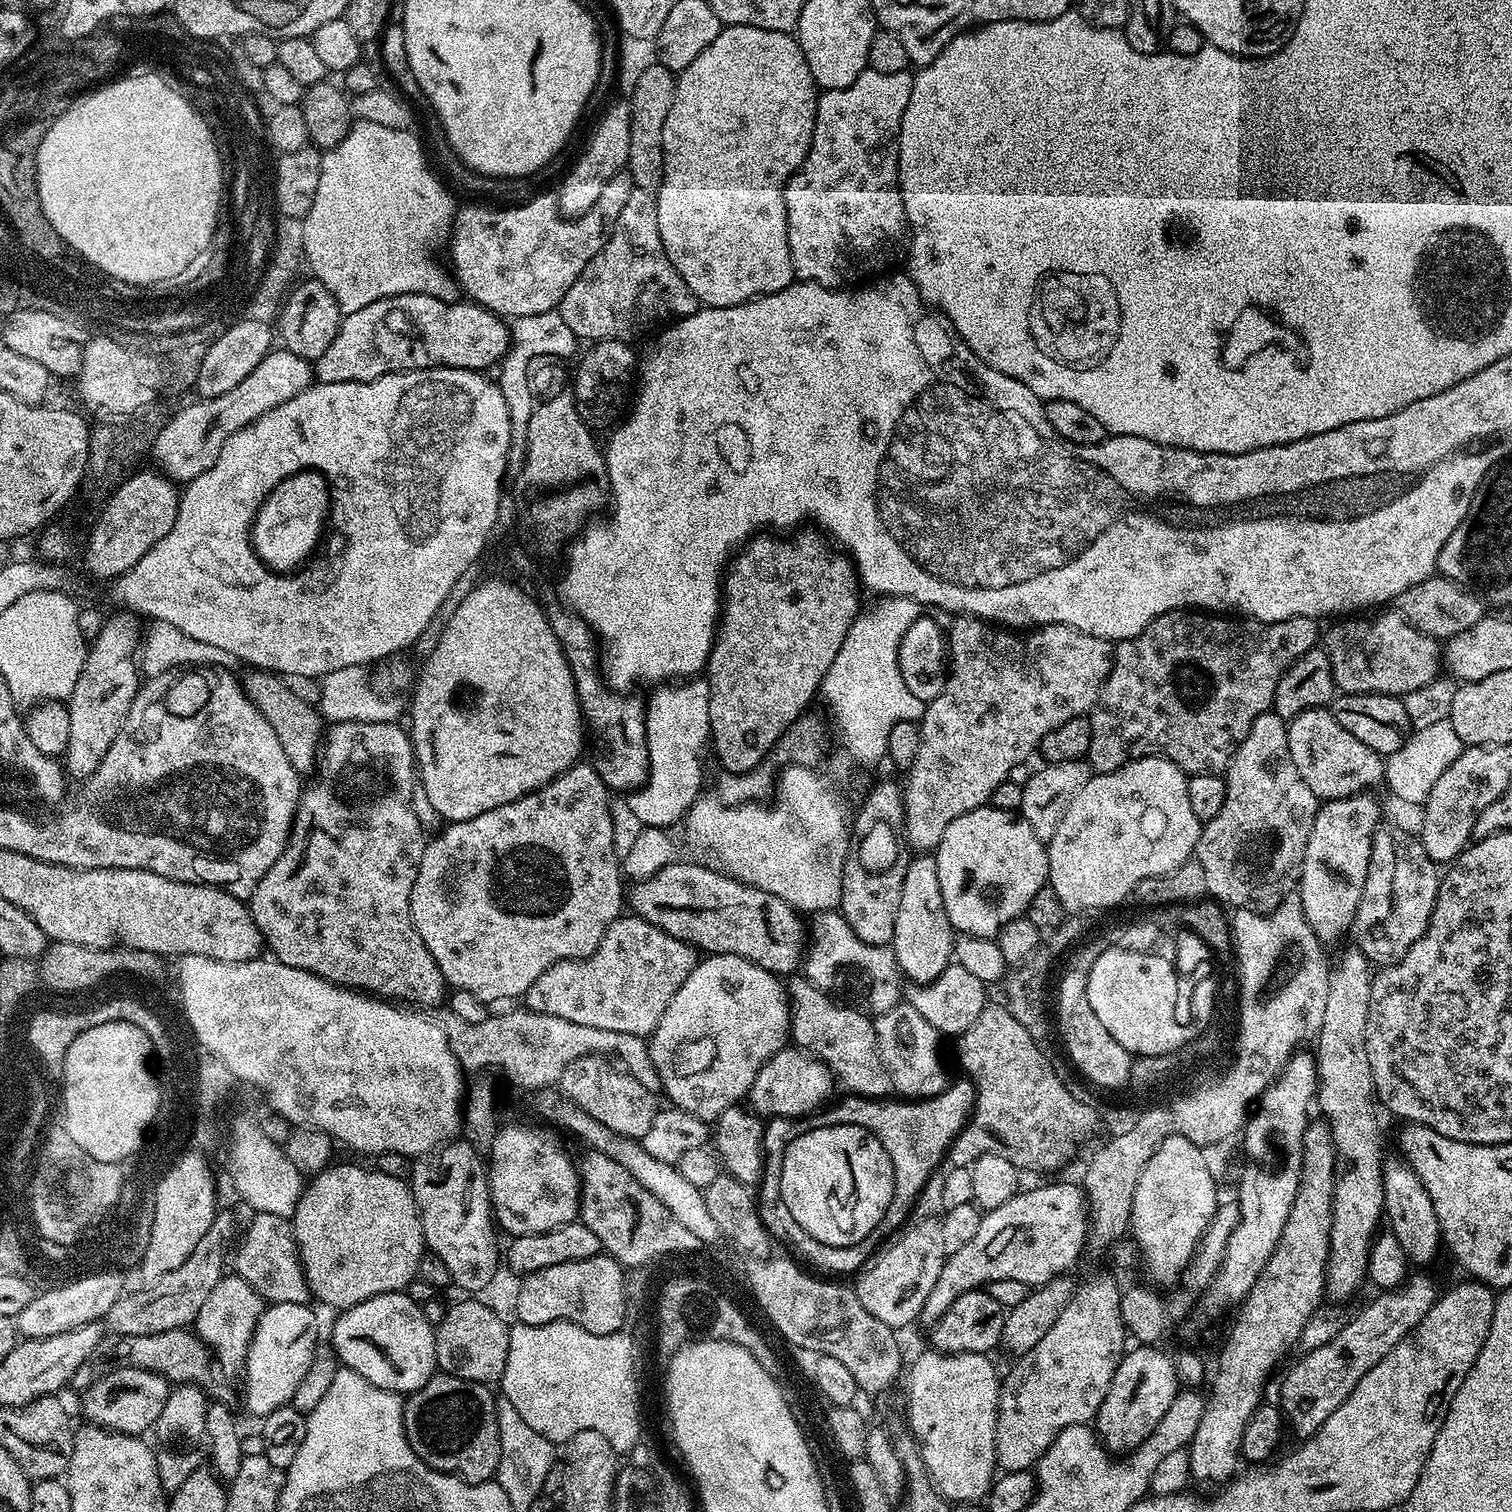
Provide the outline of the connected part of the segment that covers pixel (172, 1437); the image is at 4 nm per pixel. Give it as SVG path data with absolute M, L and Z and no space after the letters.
M184 1382L169 1391L168 1401L162 1406L162 1414L158 1414L154 1429L156 1465L165 1493L177 1492L186 1478L190 1478L190 1474L201 1467L203 1460L200 1459L206 1456L208 1407L205 1393L195 1383Z

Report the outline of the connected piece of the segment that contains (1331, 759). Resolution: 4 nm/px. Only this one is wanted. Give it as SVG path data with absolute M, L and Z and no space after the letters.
M1327 707L1306 710L1287 725L1290 758L1294 758L1302 782L1321 801L1359 796L1385 783L1385 757L1370 750L1366 742L1358 742L1350 730L1342 730Z

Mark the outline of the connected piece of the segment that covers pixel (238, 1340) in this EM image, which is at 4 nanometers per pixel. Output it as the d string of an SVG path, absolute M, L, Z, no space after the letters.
M226 1274L214 1286L208 1299L198 1312L193 1323L194 1332L200 1341L214 1351L214 1359L207 1364L207 1370L202 1371L197 1385L204 1388L205 1393L214 1400L229 1399L232 1380L240 1372L247 1355L247 1348L252 1338L252 1331L265 1309L265 1303L259 1293L237 1274Z

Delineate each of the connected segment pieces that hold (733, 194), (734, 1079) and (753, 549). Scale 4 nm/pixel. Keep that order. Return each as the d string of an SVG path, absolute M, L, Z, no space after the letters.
M754 26L721 27L718 38L686 66L684 72L676 76L674 102L670 106L670 114L666 114L666 126L662 126L662 146L664 147L664 181L655 193L658 206L658 234L662 234L662 246L678 274L682 274L682 282L690 286L697 301L709 308L733 308L744 304L747 300L755 300L757 296L769 296L781 292L793 283L792 255L788 241L788 223L786 222L786 202L784 188L788 180L802 166L808 157L810 142L814 134L816 121L816 101L818 89L816 79L810 74L810 66L806 66L806 58L800 49L800 41L795 35L774 30L762 30Z
M708 954L697 963L696 969L686 978L686 982L682 982L682 986L678 986L678 994L674 994L674 998L670 998L670 1006L666 1006L666 1010L662 1014L655 1032L652 1033L648 1049L650 1050L652 1064L656 1067L656 1073L660 1079L659 1085L662 1089L664 1088L665 1094L668 1095L667 1103L681 1108L683 1112L694 1114L699 1120L712 1122L715 1121L717 1116L722 1114L722 1110L733 1107L737 1102L743 1101L747 1097L750 1086L754 1082L754 1078L758 1074L760 1067L772 1055L785 1047L789 1036L790 1001L785 981L777 973L768 972L762 966L758 966L746 958Z
M816 531L817 533L799 532L795 533L795 535L797 534L796 540L771 540L768 537L771 535L768 534L757 534L751 537L748 543L739 549L738 555L731 561L722 580L722 607L716 641L712 644L712 653L708 659L706 687L710 698L710 722L708 723L710 748L711 751L712 748L716 751L717 762L724 767L723 771L728 774L750 772L754 768L761 767L765 763L764 755L767 752L771 753L780 743L780 737L785 735L801 716L805 715L807 708L804 707L811 702L812 695L815 697L819 693L826 670L830 670L830 662L834 662L838 650L842 650L842 642L862 608L860 605L862 585L858 579L856 566L851 559L835 547L828 548L829 541L819 531Z

